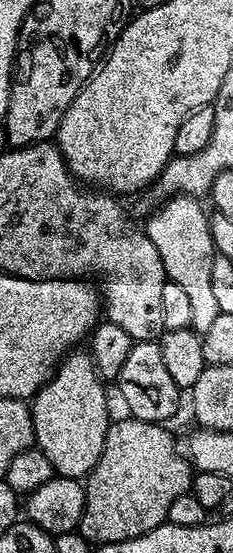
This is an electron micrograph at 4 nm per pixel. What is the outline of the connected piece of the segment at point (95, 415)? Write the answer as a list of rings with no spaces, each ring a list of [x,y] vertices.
[[[82,350],[69,353],[57,365],[56,371],[43,384],[41,390],[32,398],[32,422],[34,423],[34,443],[52,462],[55,473],[59,476],[73,476],[85,478],[96,466],[100,454],[104,450],[104,438],[108,434],[112,423],[110,408],[106,405],[106,388],[98,371],[94,368],[94,361]]]

